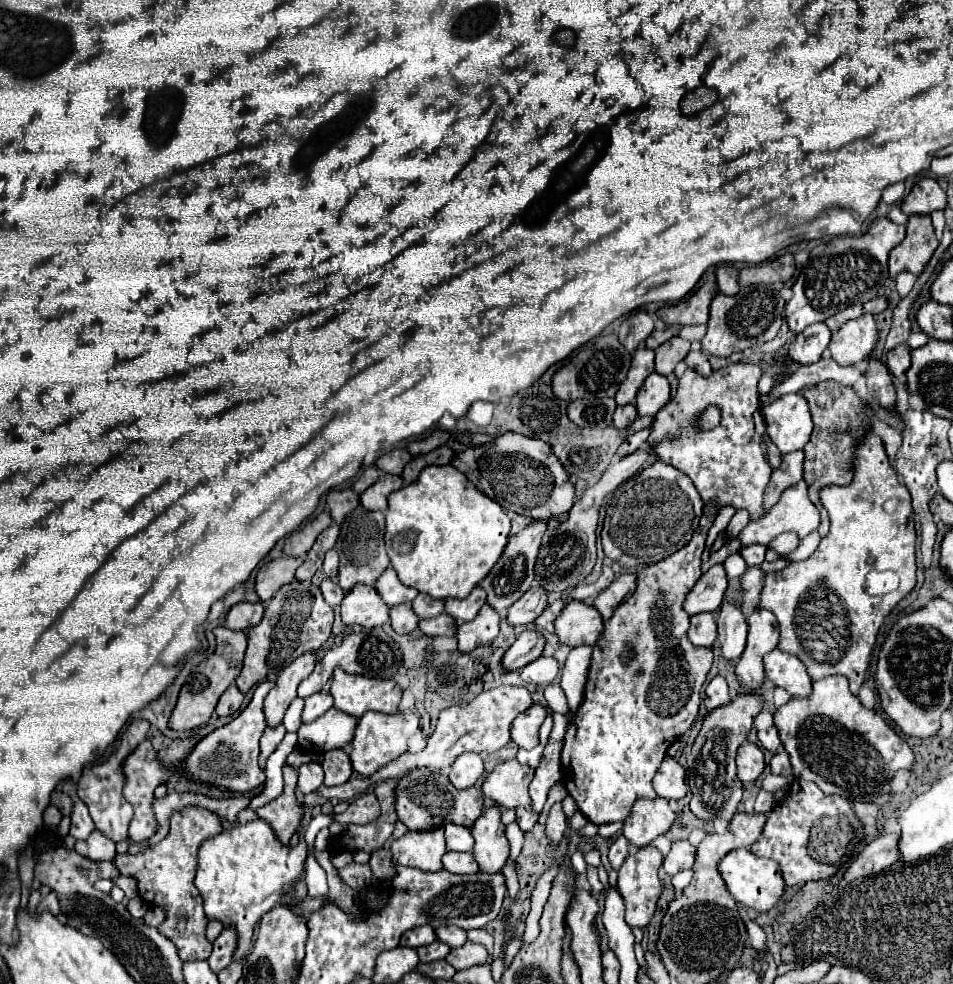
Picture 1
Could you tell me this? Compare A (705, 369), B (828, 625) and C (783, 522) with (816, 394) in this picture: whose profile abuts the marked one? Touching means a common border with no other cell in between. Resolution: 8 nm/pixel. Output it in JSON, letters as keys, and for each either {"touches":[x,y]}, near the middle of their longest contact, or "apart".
{"A":"apart","B":{"touches":[853,469]},"C":{"touches":[807,492]}}

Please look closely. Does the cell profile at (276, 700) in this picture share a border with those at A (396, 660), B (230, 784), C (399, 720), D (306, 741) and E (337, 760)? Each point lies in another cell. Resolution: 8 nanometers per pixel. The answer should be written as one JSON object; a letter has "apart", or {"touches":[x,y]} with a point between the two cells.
{"A":{"touches":[306,677]},"B":{"touches":[263,704]},"C":"apart","D":"apart","E":"apart"}

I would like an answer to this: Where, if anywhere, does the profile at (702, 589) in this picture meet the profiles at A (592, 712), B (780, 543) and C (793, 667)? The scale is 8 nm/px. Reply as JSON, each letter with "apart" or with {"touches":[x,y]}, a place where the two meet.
{"A":{"touches":[688,593]},"B":"apart","C":"apart"}

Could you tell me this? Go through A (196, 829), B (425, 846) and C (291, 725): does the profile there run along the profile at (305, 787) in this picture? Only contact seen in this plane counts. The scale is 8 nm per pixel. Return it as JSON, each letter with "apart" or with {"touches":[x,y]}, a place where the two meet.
{"A":"apart","B":"apart","C":"apart"}

